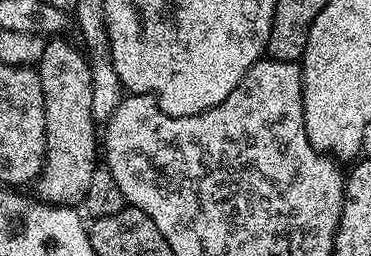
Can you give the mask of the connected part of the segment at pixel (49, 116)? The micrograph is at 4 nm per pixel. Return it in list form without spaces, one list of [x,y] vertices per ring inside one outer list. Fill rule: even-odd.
[[[49,38],[44,45],[44,52],[38,64],[38,74],[44,94],[44,123],[50,123],[50,149],[44,149],[44,167],[39,179],[35,180],[35,194],[40,202],[58,207],[75,208],[83,204],[90,177],[98,165],[98,135],[90,135],[90,97],[92,96],[92,66],[79,46],[67,43],[64,39]]]

